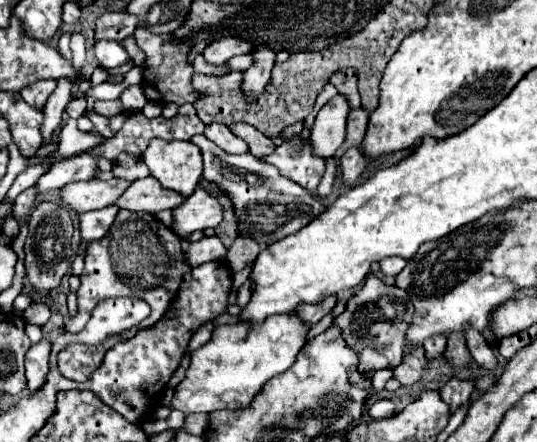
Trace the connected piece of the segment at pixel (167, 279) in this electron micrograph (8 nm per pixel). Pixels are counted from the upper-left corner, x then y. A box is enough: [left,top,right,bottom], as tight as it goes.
[65,211,193,333]

